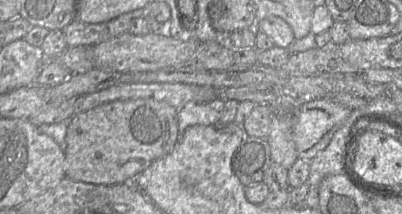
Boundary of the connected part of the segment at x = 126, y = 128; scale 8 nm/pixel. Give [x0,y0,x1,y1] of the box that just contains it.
[64,99,180,185]

